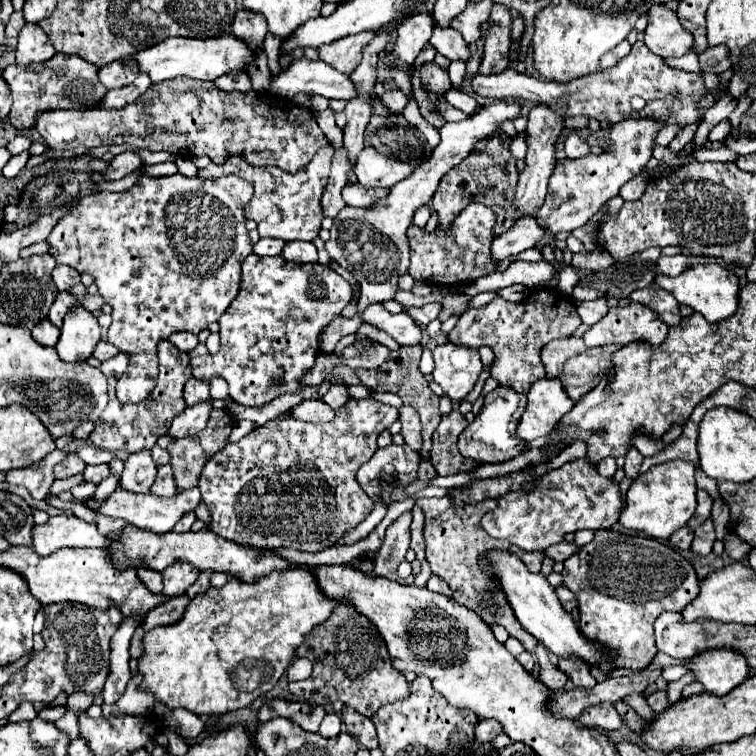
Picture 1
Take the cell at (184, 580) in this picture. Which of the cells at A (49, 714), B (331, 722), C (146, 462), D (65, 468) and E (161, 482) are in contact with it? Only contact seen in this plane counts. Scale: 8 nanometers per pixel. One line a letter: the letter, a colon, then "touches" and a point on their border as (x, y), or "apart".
A: apart
B: apart
C: apart
D: apart
E: apart

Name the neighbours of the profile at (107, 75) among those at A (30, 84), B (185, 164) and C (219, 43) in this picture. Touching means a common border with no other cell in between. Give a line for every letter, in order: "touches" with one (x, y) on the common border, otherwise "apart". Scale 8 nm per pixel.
A: touches (100, 81)
B: apart
C: touches (135, 66)

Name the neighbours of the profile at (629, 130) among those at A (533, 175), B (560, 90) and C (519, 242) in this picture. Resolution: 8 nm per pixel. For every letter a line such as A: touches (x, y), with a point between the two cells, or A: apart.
A: touches (547, 188)
B: touches (638, 120)
C: touches (541, 227)

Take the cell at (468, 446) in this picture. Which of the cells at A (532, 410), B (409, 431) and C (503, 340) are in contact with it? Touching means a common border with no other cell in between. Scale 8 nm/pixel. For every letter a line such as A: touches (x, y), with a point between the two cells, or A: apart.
A: touches (519, 422)
B: apart
C: touches (513, 389)

